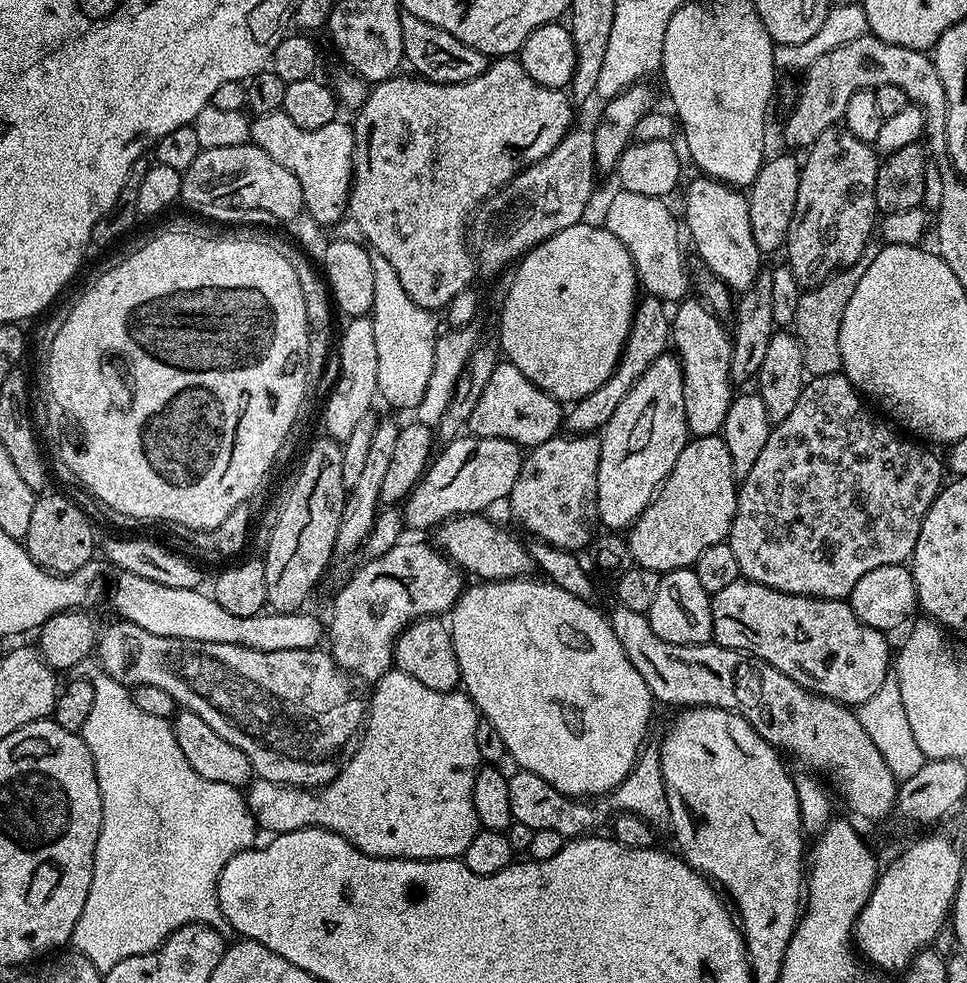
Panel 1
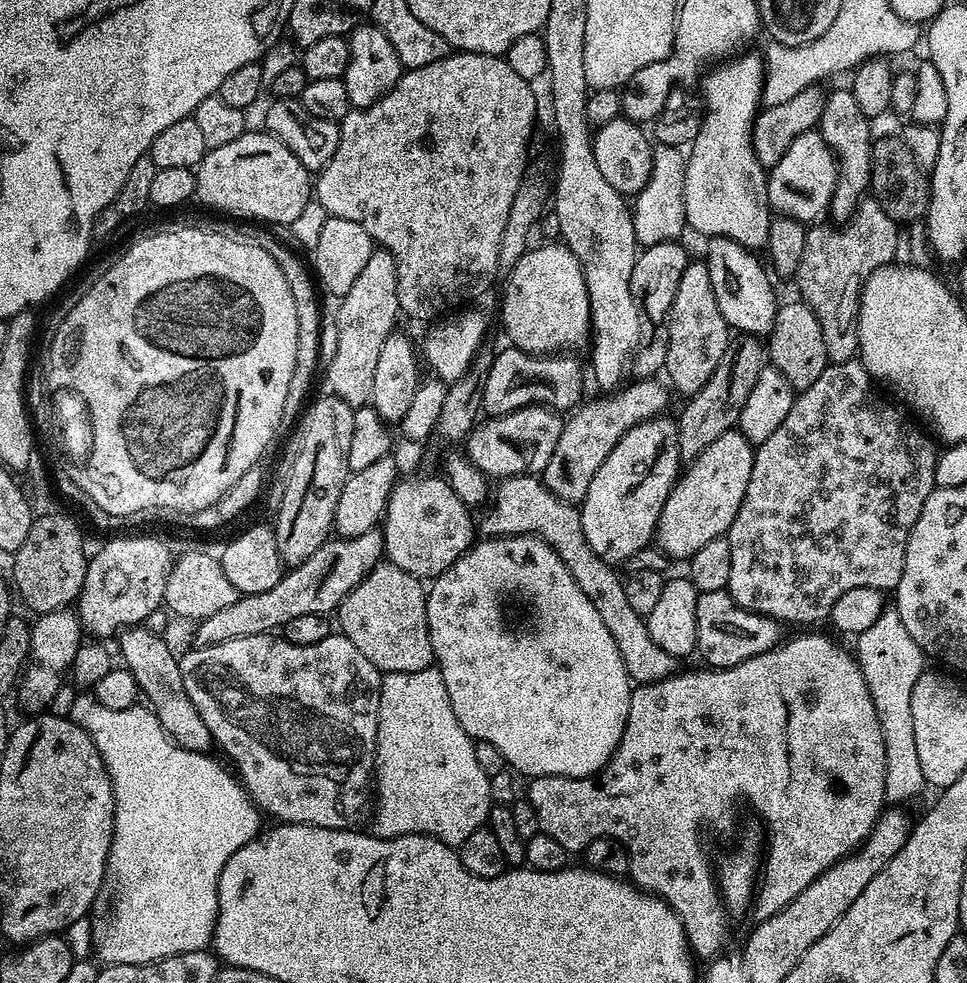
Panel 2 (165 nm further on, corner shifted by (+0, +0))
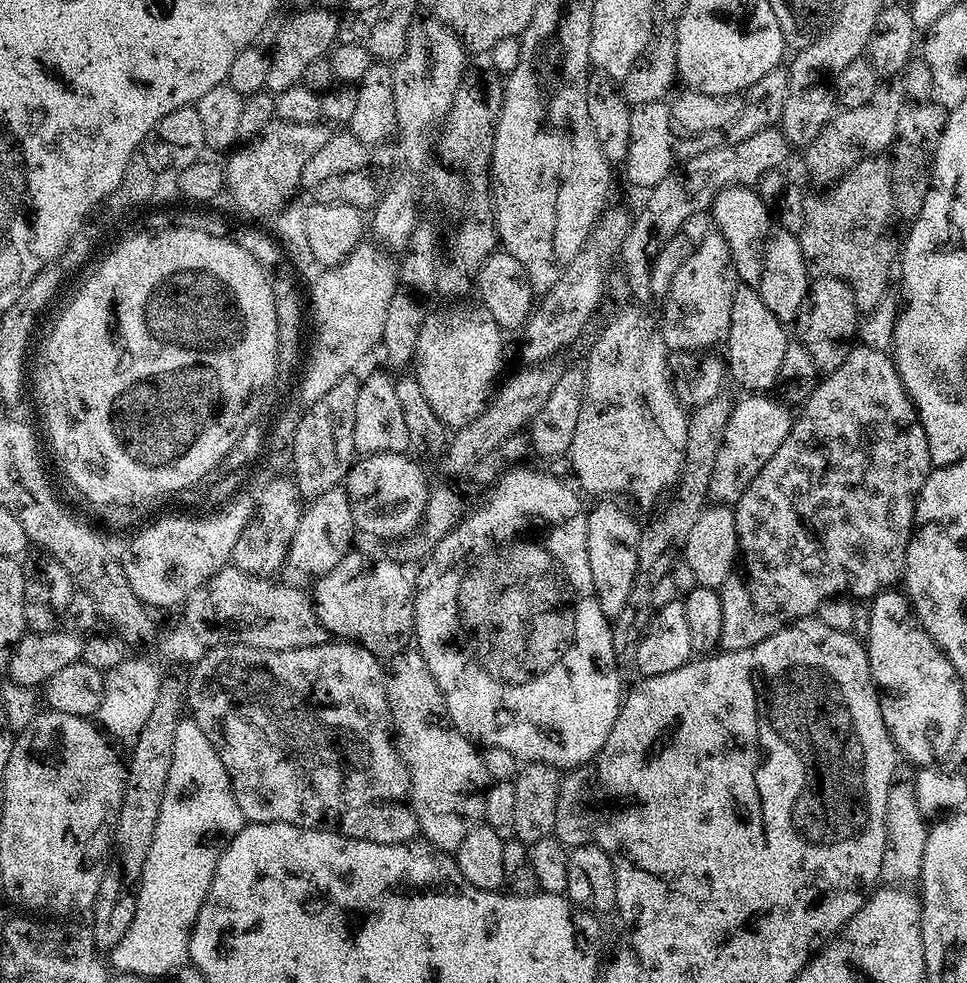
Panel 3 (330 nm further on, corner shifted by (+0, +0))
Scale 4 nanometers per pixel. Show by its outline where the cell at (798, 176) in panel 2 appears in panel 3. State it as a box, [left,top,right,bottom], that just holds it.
[803,82,905,186]

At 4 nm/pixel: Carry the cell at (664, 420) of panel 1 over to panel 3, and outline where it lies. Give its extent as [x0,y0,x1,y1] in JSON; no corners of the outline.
[586,502,641,618]

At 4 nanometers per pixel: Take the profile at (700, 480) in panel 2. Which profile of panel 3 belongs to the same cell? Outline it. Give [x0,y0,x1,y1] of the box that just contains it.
[708,394,793,506]

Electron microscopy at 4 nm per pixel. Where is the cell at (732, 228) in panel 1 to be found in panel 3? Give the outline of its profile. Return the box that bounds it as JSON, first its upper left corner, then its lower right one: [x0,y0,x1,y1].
[726,286,790,394]

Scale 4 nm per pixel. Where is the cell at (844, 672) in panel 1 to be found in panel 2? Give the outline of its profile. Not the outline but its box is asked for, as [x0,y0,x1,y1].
[696,590,782,669]

